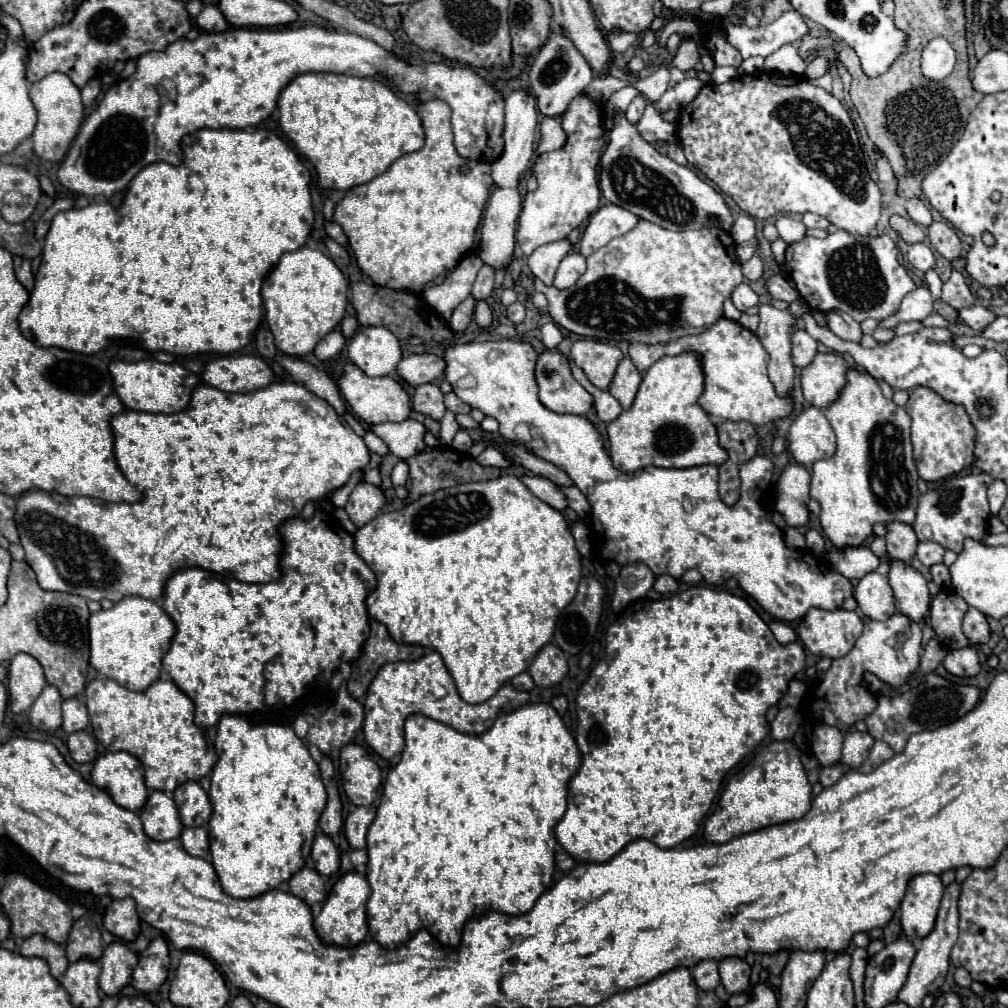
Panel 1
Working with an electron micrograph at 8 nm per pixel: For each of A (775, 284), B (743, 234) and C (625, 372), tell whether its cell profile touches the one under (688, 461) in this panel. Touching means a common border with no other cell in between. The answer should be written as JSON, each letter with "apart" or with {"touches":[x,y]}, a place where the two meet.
{"A":"apart","B":"apart","C":{"touches":[635,394]}}

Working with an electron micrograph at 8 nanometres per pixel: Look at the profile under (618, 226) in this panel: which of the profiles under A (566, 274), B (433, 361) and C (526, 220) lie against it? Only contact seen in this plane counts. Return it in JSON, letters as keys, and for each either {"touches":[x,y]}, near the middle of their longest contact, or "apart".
{"A":{"touches":[581,254]},"B":"apart","C":{"touches":[593,213]}}

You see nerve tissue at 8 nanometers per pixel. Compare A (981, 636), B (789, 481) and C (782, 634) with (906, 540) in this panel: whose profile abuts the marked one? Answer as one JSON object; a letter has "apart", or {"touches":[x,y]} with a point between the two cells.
{"A":"apart","B":"apart","C":"apart"}

